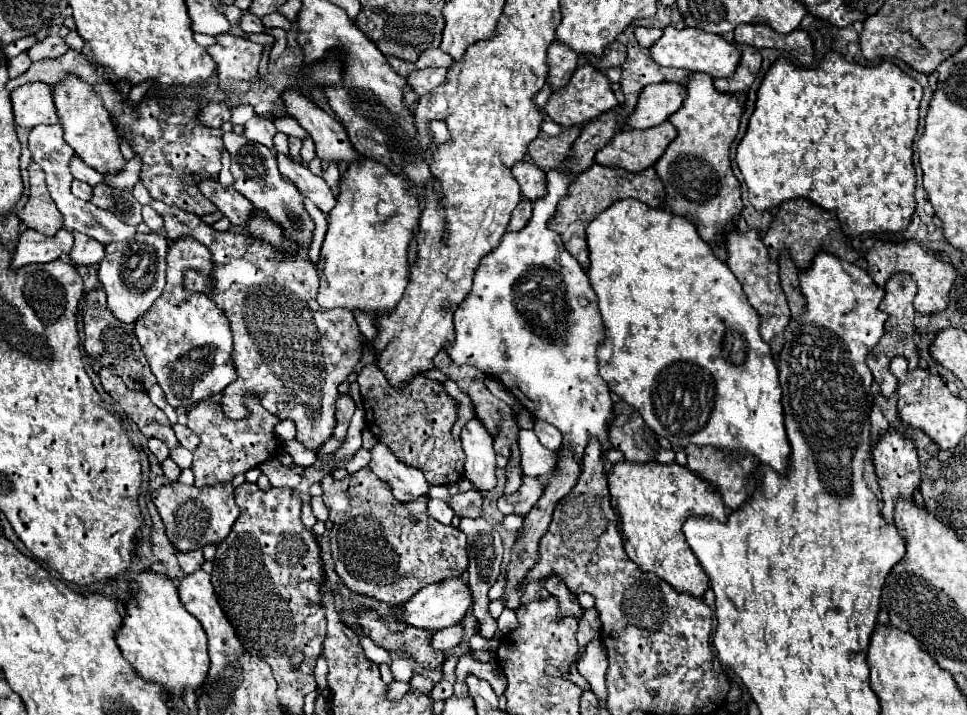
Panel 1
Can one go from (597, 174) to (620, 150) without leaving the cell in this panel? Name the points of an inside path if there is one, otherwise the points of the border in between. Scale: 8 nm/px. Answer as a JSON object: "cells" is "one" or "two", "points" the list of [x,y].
{"cells":"two","points":[[595,162],[606,167],[625,169],[628,173],[635,174],[654,166]]}

